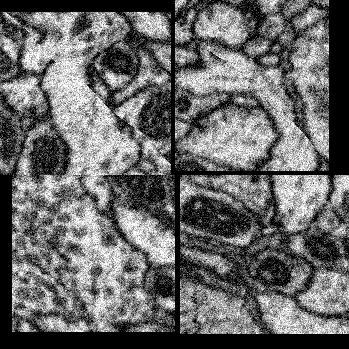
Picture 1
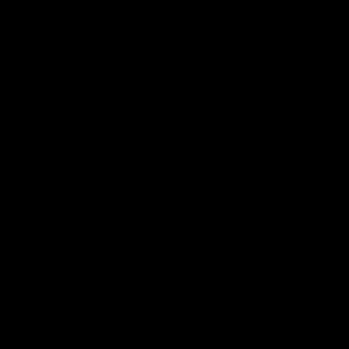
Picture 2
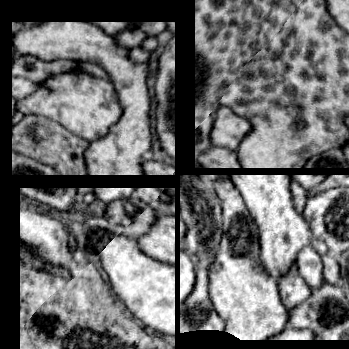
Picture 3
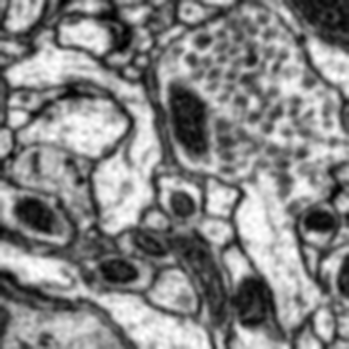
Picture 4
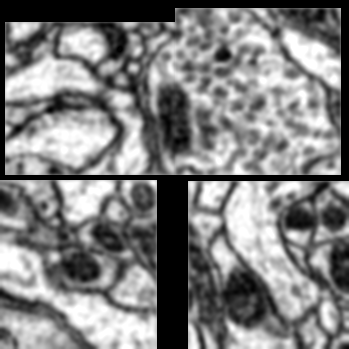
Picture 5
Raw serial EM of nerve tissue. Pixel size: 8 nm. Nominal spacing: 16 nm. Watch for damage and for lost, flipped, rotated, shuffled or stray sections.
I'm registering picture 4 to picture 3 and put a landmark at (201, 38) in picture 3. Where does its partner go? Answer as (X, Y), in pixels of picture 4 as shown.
(186, 79)

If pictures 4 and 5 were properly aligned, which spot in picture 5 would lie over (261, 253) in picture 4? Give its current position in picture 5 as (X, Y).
(248, 248)

